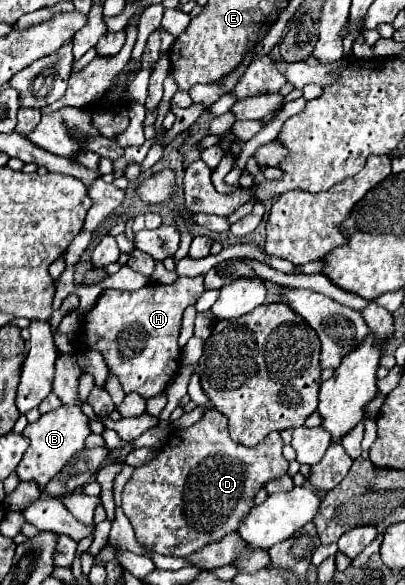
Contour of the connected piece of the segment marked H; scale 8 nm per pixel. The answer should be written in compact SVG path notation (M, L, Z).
M204 275L178 277L170 285L150 283L138 291L108 289L98 297L90 313L86 313L82 333L78 335L78 349L100 351L108 369L120 379L124 393L136 391L144 399L156 397L166 391L178 371L182 313L194 305L204 291Z

